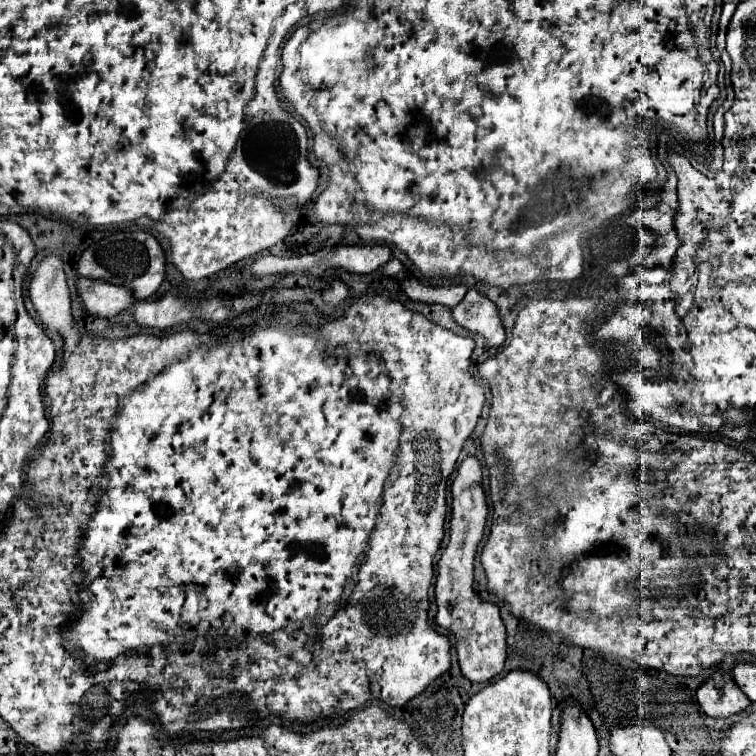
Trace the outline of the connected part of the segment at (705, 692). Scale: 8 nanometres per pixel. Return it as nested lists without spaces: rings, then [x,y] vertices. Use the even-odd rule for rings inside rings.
[[[720,669],[712,673],[712,677],[696,691],[696,699],[706,715],[720,719],[740,713],[750,705],[750,699],[746,699],[732,675]]]

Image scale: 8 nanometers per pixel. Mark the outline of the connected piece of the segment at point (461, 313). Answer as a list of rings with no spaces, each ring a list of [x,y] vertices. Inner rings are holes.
[[[468,289],[466,297],[452,309],[452,317],[470,333],[482,335],[488,347],[496,349],[504,343],[506,335],[502,321],[498,323],[498,309],[476,289]]]

